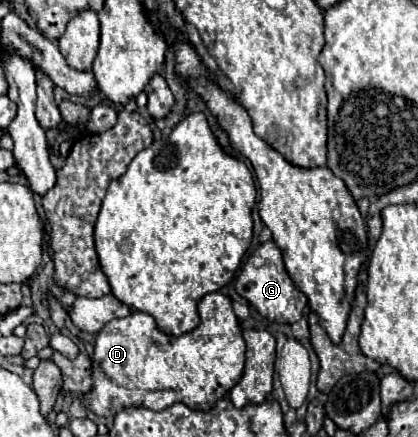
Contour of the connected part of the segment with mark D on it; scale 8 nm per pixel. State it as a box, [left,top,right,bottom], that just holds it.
[83,292,245,418]

